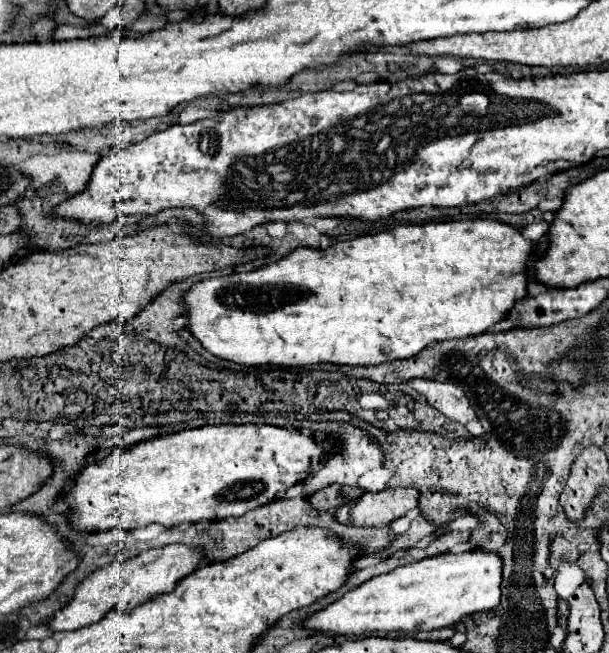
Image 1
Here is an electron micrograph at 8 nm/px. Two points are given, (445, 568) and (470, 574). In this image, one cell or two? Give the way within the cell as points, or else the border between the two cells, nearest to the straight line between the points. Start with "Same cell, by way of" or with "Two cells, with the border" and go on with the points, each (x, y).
Same cell, by way of (470, 571)

